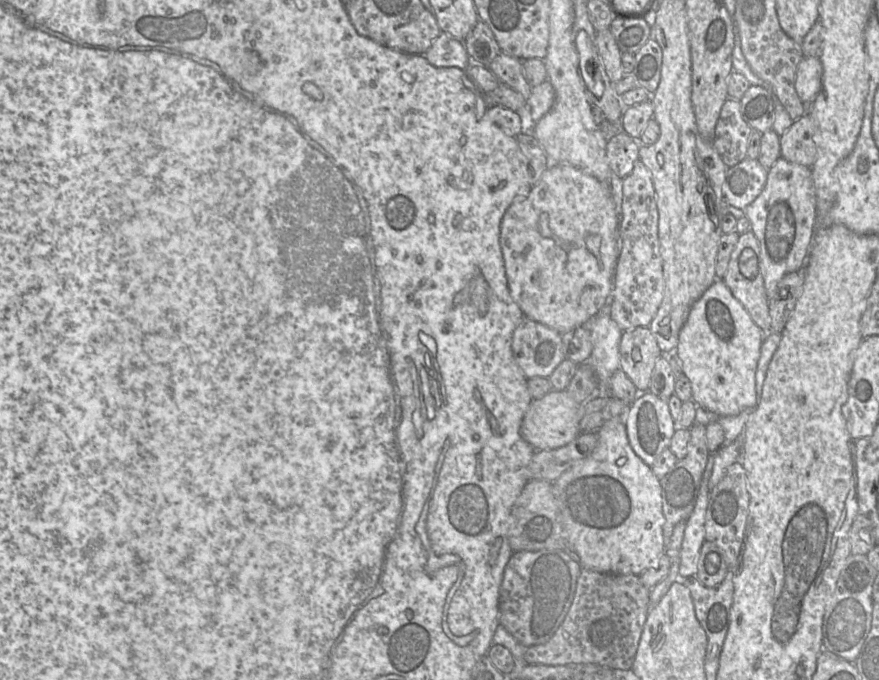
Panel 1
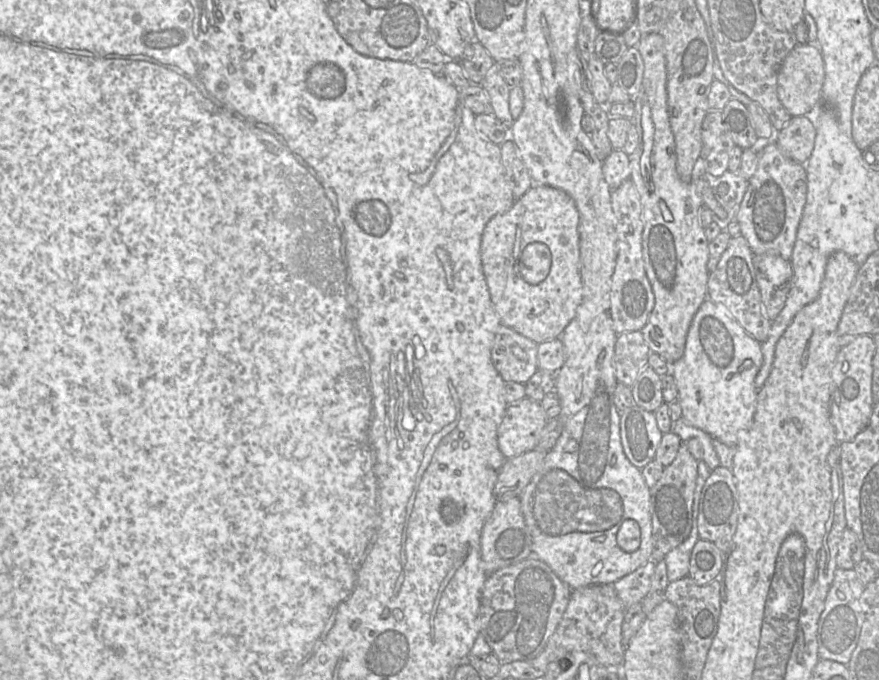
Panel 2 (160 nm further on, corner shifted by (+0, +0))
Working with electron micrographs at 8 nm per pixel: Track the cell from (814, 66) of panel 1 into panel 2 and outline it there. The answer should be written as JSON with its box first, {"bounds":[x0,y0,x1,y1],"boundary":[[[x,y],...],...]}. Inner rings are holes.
{"bounds":[777,44,824,117],"boundary":[[[797,44],[781,64],[777,79],[778,98],[792,117],[809,114],[818,108],[824,79],[824,60],[818,46]]]}

